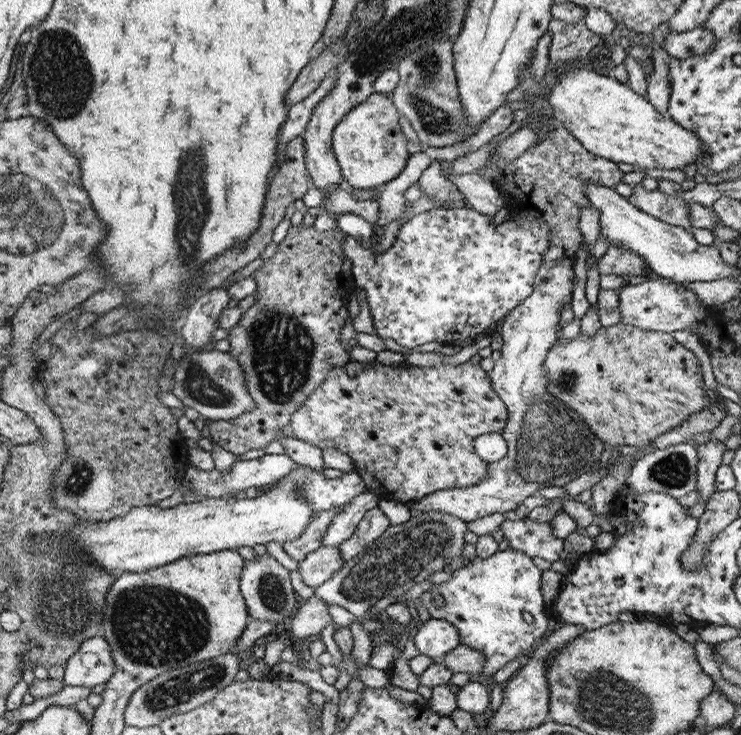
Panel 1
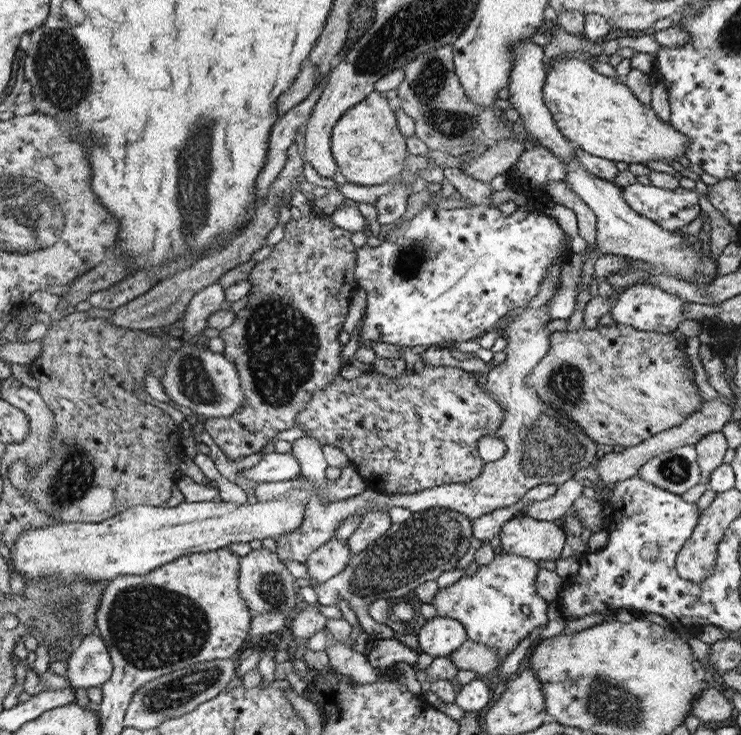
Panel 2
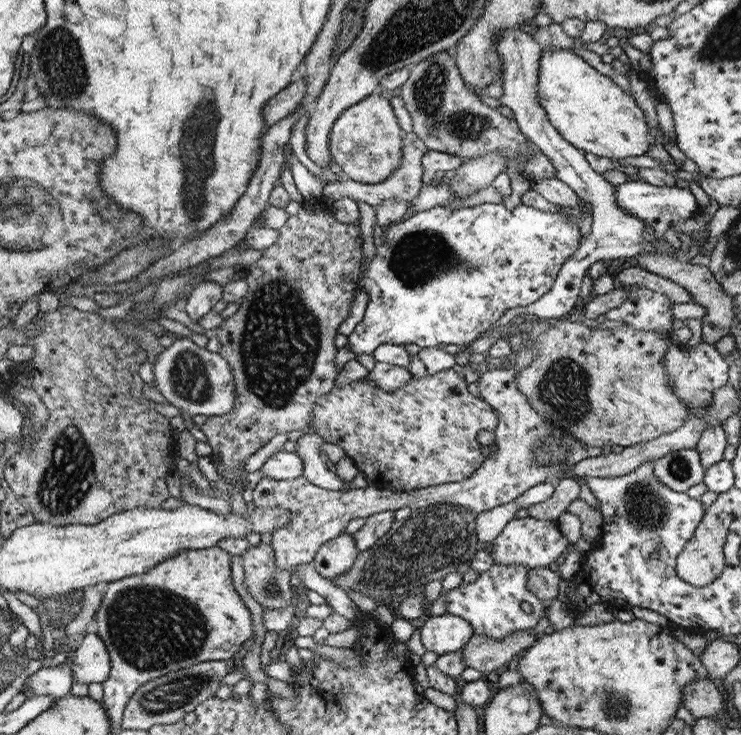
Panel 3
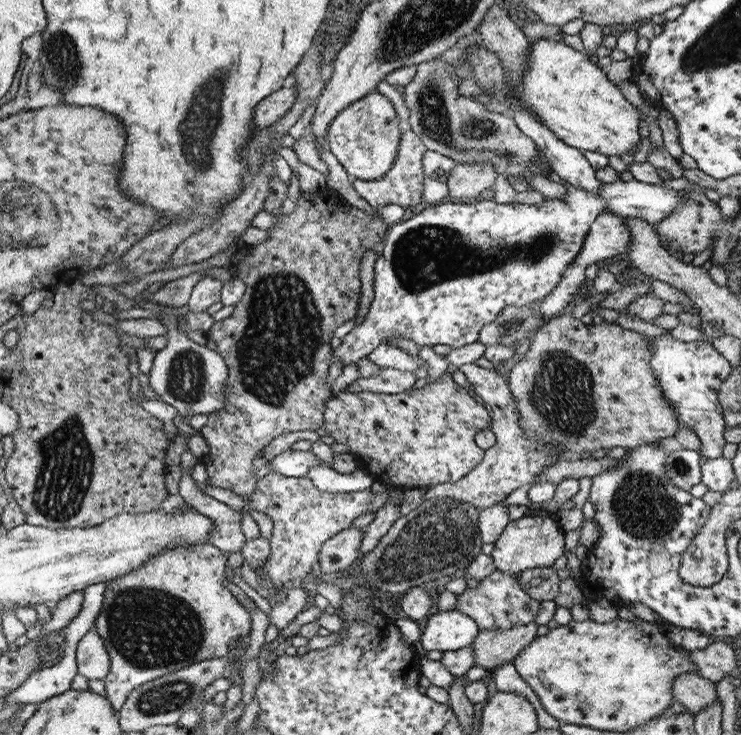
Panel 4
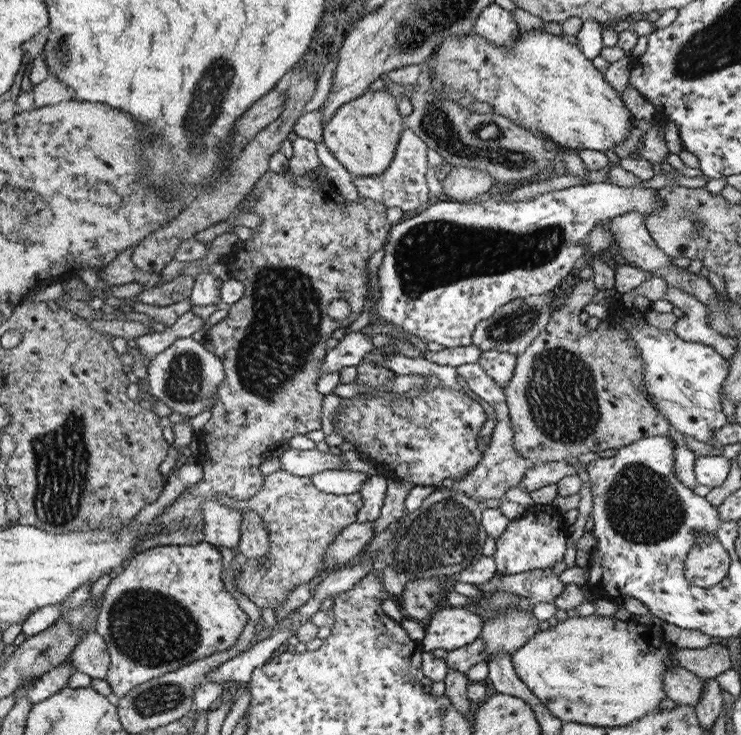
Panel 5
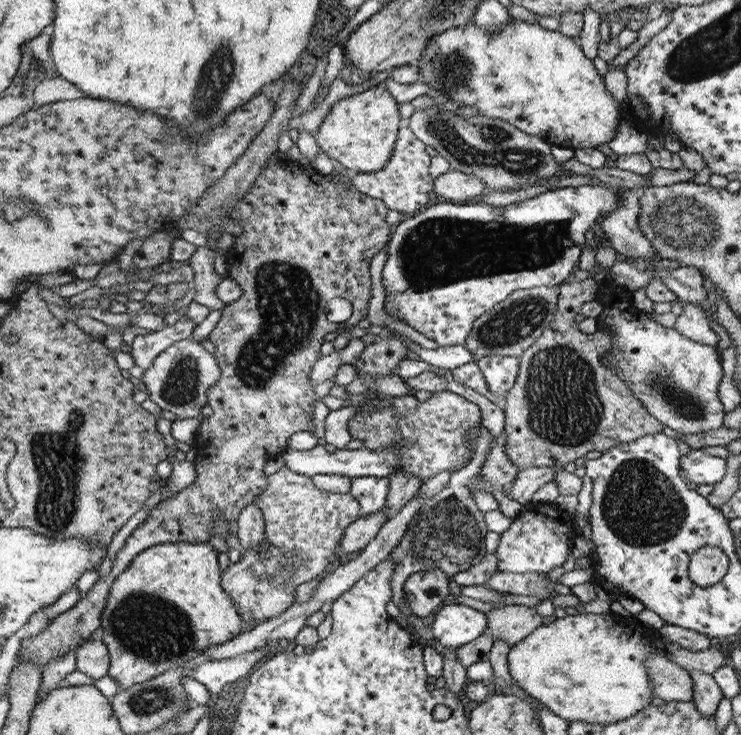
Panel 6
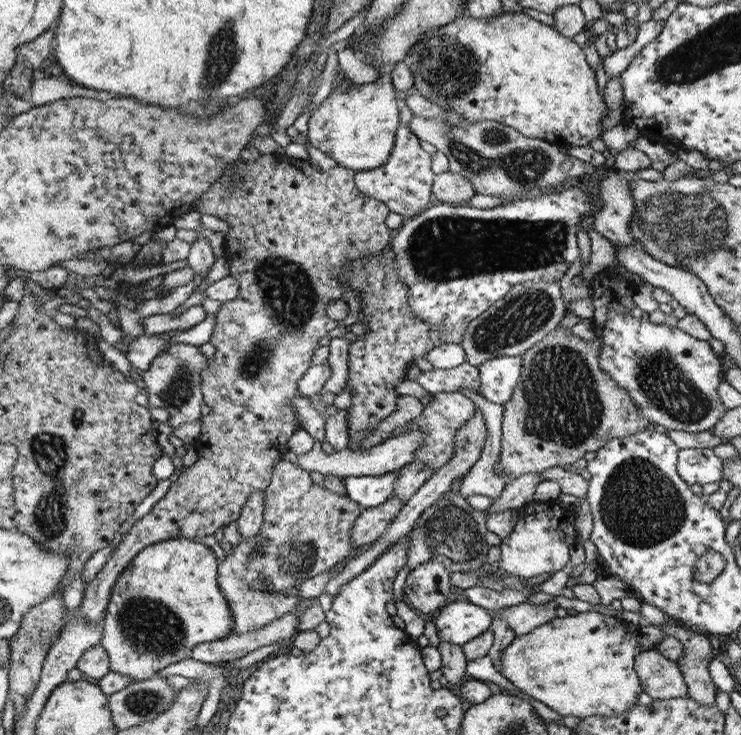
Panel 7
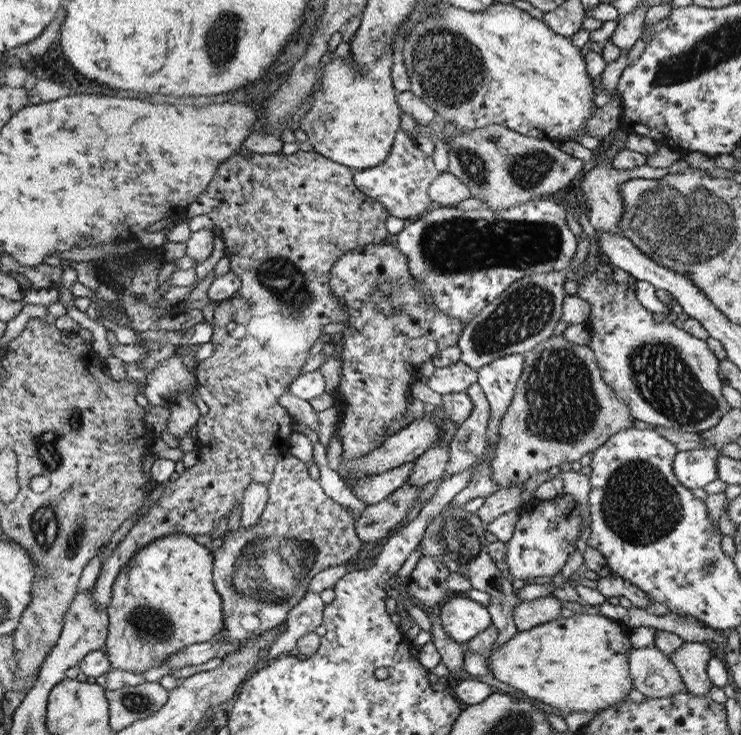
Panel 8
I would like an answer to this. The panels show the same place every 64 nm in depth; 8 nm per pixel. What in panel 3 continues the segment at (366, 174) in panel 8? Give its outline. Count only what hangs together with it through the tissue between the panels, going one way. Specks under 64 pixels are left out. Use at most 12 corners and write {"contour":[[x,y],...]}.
{"contour":[[404,134],[400,166],[379,183],[328,182],[323,196],[374,208],[395,198],[412,203],[424,185],[428,147]]}

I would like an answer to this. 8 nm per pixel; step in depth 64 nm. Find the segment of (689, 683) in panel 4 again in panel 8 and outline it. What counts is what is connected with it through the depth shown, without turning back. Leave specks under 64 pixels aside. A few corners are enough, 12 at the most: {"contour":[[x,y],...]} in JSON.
{"contour":[[655,646],[632,648],[633,688],[664,698],[685,690],[676,666]]}

